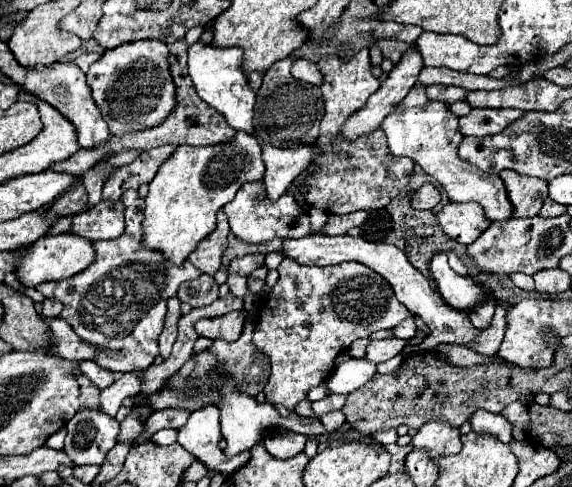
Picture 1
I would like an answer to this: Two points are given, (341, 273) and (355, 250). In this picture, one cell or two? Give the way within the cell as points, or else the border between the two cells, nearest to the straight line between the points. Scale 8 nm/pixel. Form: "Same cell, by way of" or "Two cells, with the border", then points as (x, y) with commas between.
Two cells, with the border (285, 257), (311, 267), (326, 267), (347, 261), (364, 264), (364, 266), (380, 274), (386, 282), (389, 282), (396, 298), (406, 306), (409, 313)

